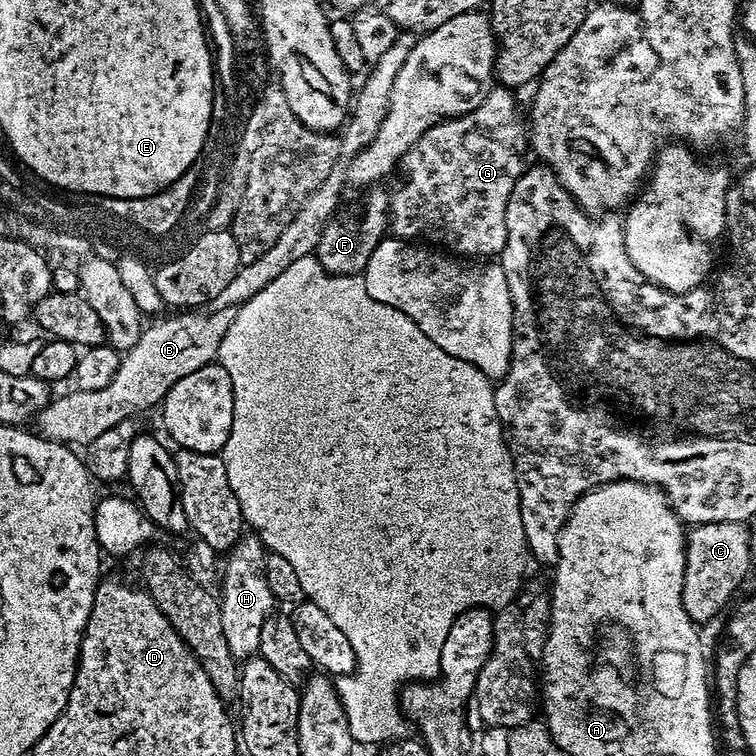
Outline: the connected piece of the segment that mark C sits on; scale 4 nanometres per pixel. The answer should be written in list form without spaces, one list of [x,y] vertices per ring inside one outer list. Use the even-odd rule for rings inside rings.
[[[718,522],[717,524],[697,524],[687,533],[686,543],[684,545],[684,553],[686,554],[686,570],[684,571],[684,582],[682,584],[682,602],[686,606],[686,614],[690,614],[690,618],[696,621],[697,625],[704,626],[707,620],[712,620],[728,603],[733,603],[732,595],[740,588],[740,583],[748,576],[748,567],[752,564],[753,549],[748,547],[750,542],[750,534],[748,533],[749,525],[744,522]]]

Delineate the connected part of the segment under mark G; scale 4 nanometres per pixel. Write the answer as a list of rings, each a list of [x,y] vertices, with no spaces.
[[[496,86],[480,101],[479,108],[464,116],[454,116],[435,124],[410,150],[402,161],[404,181],[390,196],[388,219],[393,237],[409,242],[427,242],[464,258],[496,258],[506,246],[506,206],[514,182],[524,173],[524,151],[530,148],[526,124],[520,121],[516,100],[511,91]]]

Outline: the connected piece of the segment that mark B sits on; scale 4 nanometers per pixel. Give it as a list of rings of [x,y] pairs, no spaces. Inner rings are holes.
[[[186,310],[181,314],[174,314],[170,320],[157,319],[157,324],[152,324],[143,329],[134,342],[134,346],[127,349],[120,357],[120,365],[114,378],[111,378],[102,390],[71,390],[65,396],[49,399],[47,406],[37,412],[34,417],[34,428],[45,440],[57,440],[59,444],[69,446],[87,446],[100,437],[110,426],[118,426],[118,422],[139,417],[139,412],[152,408],[163,401],[164,395],[172,389],[174,382],[186,378],[186,374],[194,374],[202,366],[213,363],[220,355],[222,338],[226,338],[226,330],[230,326],[233,313],[228,310]]]

